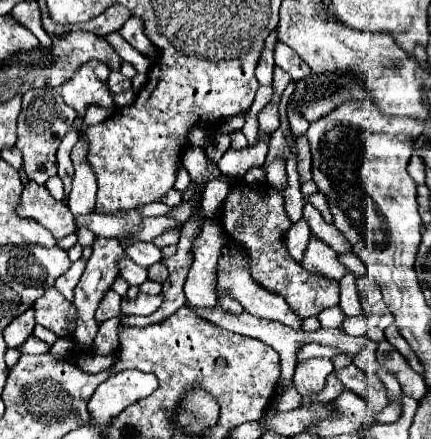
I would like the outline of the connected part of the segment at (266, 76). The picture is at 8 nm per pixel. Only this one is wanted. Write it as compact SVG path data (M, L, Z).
M271 32L265 40L265 48L263 54L259 58L257 64L257 80L259 84L271 84L273 80L273 70L275 70L275 62L273 62L273 50L275 50L275 42L277 42L277 32Z

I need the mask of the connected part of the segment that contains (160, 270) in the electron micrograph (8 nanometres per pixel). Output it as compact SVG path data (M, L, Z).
M157 262L148 268L148 278L164 283L169 277L167 268L161 262Z

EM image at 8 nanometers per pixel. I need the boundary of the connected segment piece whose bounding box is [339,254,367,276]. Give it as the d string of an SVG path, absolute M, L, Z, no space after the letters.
M349 254L349 256L341 256L339 258L345 266L347 266L347 270L349 272L353 272L353 274L357 274L357 276L365 276L367 274L367 268L365 268L365 264L355 256L355 254Z

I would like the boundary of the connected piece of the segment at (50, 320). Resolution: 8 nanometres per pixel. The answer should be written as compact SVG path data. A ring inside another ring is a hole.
M49 288L49 292L45 292L45 296L41 296L33 306L35 306L37 324L55 332L57 338L73 340L73 334L77 330L77 320L79 320L73 302L65 300L55 288Z

